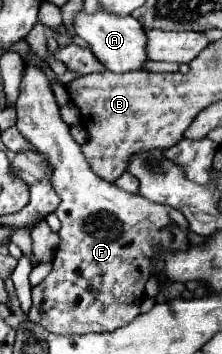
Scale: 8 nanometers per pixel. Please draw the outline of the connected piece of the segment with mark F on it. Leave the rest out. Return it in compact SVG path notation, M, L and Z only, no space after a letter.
M34 59L24 61L16 111L18 131L36 147L38 153L44 153L44 157L48 157L48 163L54 167L52 185L62 199L60 207L56 209L62 227L58 231L60 245L52 261L54 267L50 275L32 289L32 307L28 317L30 321L42 325L48 333L54 335L116 331L140 315L140 303L144 301L146 281L156 273L156 265L152 265L152 259L164 251L186 251L190 247L188 221L184 221L184 215L176 209L156 205L140 195L126 193L118 189L114 183L108 183L92 173L90 165L86 163L80 151L80 145L70 135L70 127L64 125L64 121L60 121L58 103L52 93L48 75L40 65L36 65Z

